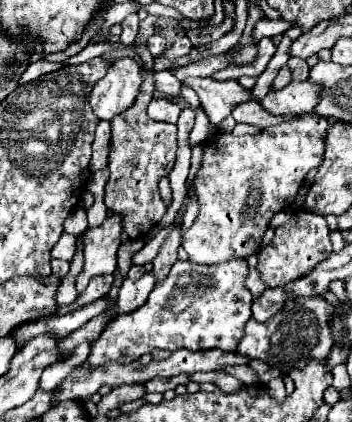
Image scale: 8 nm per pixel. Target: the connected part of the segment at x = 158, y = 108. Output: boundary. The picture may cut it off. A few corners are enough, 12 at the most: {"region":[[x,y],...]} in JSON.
{"region":[[165,97],[149,103],[157,121],[177,123],[181,107]]}

